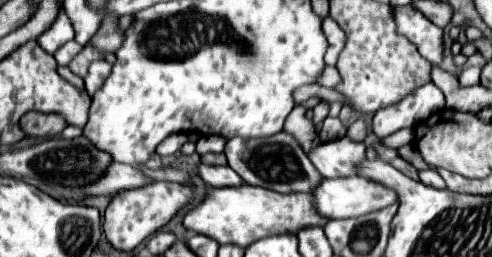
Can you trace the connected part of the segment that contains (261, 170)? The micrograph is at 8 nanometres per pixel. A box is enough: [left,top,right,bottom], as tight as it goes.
[225,132,325,194]

